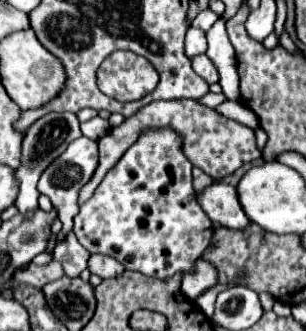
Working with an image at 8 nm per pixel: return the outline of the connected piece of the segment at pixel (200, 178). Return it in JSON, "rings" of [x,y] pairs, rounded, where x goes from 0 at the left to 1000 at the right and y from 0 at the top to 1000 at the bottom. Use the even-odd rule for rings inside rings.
{"rings":[[[631,505],[627,532],[634,541],[631,565],[641,586],[660,580],[660,574],[667,574],[673,565],[686,562],[699,550],[699,544],[686,532],[680,532],[673,523],[667,523],[657,511],[644,505]]]}

